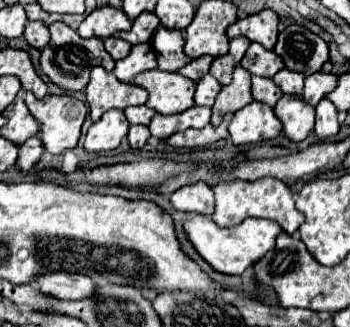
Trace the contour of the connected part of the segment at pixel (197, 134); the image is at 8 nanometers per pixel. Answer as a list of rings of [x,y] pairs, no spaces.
[[[228,115],[226,119],[222,119],[222,123],[218,127],[206,125],[202,129],[186,129],[182,133],[174,133],[172,137],[166,139],[168,147],[188,147],[188,149],[206,149],[212,143],[226,139],[228,137],[228,123],[230,123],[232,115]]]

